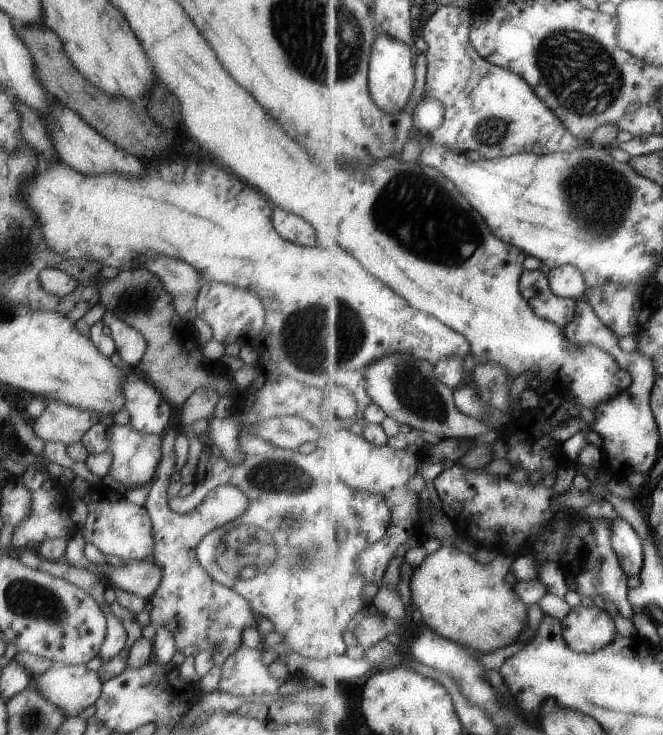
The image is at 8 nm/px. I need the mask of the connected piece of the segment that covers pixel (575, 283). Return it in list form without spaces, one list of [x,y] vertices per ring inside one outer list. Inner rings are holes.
[[[562,266],[549,273],[552,290],[560,296],[579,301],[589,291],[587,277],[577,266]]]

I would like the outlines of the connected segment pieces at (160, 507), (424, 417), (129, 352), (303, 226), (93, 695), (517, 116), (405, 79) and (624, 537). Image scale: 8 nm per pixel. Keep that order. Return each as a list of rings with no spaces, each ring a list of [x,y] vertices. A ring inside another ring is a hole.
[[[168,427],[162,438],[162,458],[158,463],[156,474],[157,478],[149,486],[146,492],[143,492],[142,505],[146,507],[153,524],[154,534],[154,552],[152,561],[156,562],[162,568],[162,580],[160,586],[154,591],[154,594],[148,599],[150,604],[151,622],[154,626],[164,626],[172,632],[176,648],[178,652],[189,655],[196,655],[196,650],[210,652],[213,662],[220,667],[226,662],[226,659],[242,645],[242,628],[248,626],[257,626],[258,617],[253,613],[252,607],[232,588],[228,588],[219,582],[216,582],[209,574],[200,566],[197,559],[197,546],[200,540],[209,532],[216,530],[238,518],[240,514],[246,512],[248,508],[248,498],[244,492],[234,485],[220,485],[208,492],[206,498],[202,501],[196,510],[188,513],[177,513],[169,507],[169,499],[167,496],[168,486],[171,482],[171,473],[176,466],[176,453],[174,450],[174,442],[180,435],[178,430]]]
[[[412,352],[386,356],[365,370],[369,394],[373,402],[382,406],[400,425],[407,424],[412,429],[434,433],[446,439],[474,438],[490,432],[490,426],[484,420],[468,416],[460,410],[456,390],[440,380],[436,369],[436,364],[420,360]]]
[[[110,310],[105,312],[102,320],[110,328],[115,342],[115,350],[121,356],[123,364],[136,370],[136,366],[147,351],[147,342],[144,336]]]
[[[274,208],[274,216],[272,216],[274,228],[278,230],[278,234],[294,244],[302,246],[314,246],[317,244],[316,229],[312,228],[306,220],[286,212],[284,208]]]
[[[54,663],[44,674],[33,679],[38,692],[64,714],[74,717],[100,698],[103,682],[86,665]]]
[[[442,4],[421,29],[430,44],[429,76],[425,91],[428,97],[442,100],[447,110],[444,124],[433,134],[434,140],[438,144],[448,144],[458,152],[468,153],[477,150],[480,154],[484,154],[486,159],[512,156],[520,152],[538,152],[538,154],[576,152],[576,148],[581,144],[580,138],[568,130],[563,119],[536,92],[530,82],[522,74],[494,64],[480,54],[472,42],[473,26],[474,17],[470,8]]]
[[[379,34],[371,60],[371,93],[385,111],[400,112],[410,104],[412,90],[416,86],[416,54],[413,46],[390,34]]]
[[[619,515],[612,521],[612,530],[614,530],[612,542],[614,542],[616,552],[620,554],[624,570],[631,577],[640,577],[645,566],[646,541],[623,515]]]

